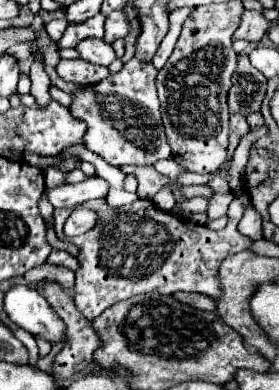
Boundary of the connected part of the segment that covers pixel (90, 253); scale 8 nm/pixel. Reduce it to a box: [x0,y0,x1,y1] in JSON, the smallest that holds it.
[55,197,253,320]

